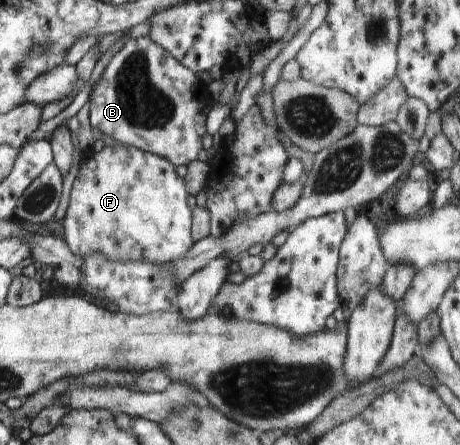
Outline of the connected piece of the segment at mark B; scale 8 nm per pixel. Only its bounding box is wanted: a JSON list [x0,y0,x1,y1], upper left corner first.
[89,36,213,167]

